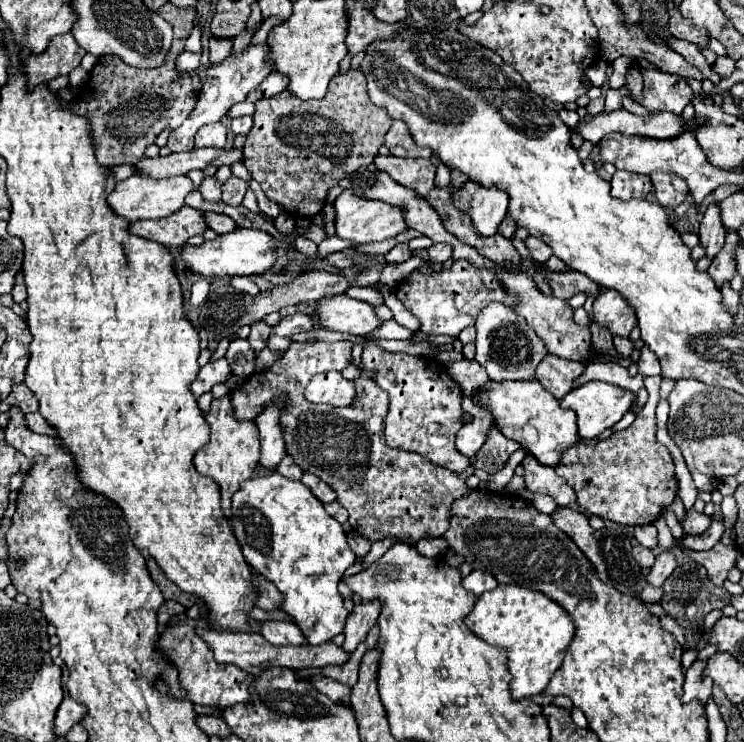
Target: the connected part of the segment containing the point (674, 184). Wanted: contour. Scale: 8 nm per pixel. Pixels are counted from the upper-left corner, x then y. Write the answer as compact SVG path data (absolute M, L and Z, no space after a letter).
M654 171L650 175L650 179L652 179L652 185L654 185L654 195L656 195L658 203L664 209L678 207L686 199L686 195L688 195L688 185L676 173Z

